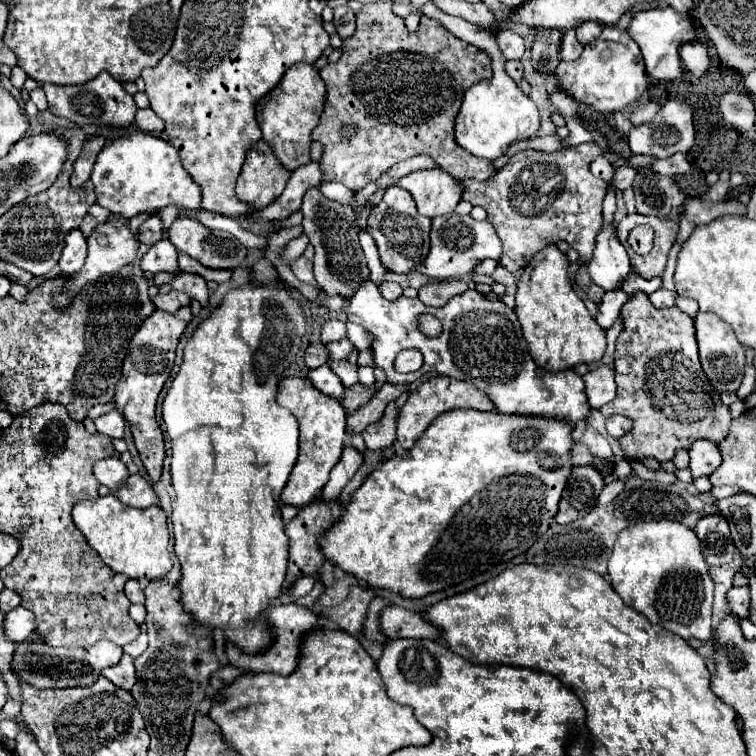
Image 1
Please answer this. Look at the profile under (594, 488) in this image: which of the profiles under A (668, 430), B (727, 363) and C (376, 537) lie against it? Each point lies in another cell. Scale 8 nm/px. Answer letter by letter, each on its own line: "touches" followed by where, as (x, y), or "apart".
A: apart
B: apart
C: touches (558, 505)

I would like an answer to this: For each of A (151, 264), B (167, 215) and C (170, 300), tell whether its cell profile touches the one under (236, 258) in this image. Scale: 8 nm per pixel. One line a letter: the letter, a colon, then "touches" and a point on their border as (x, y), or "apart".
A: touches (172, 244)
B: touches (171, 224)
C: apart

